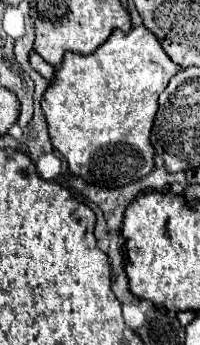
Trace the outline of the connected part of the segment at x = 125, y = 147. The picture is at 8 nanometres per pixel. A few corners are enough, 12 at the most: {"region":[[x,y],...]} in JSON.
{"region":[[144,26],[66,52],[44,92],[54,148],[100,188],[154,168],[178,70]]}

